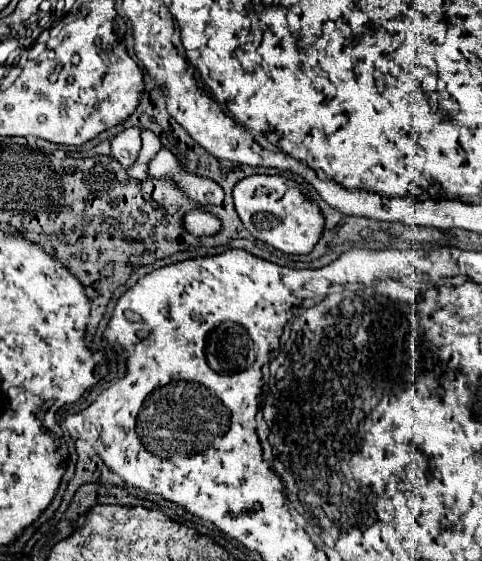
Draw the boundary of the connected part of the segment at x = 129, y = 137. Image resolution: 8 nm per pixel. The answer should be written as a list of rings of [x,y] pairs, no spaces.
[[[128,128],[124,132],[120,132],[114,140],[112,140],[112,156],[128,170],[130,160],[132,164],[136,162],[142,142],[140,142],[140,128]]]

